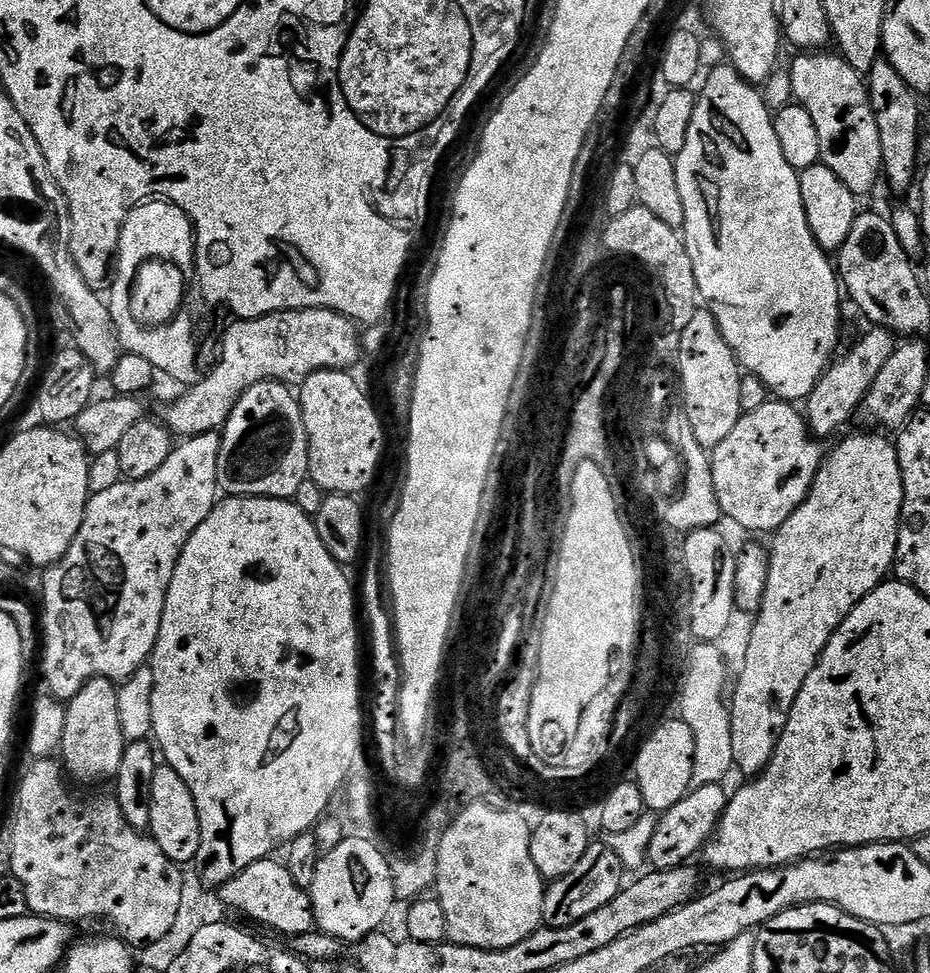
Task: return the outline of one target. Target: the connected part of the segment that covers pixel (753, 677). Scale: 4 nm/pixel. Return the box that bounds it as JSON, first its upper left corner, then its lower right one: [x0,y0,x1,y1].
[730,431,904,778]

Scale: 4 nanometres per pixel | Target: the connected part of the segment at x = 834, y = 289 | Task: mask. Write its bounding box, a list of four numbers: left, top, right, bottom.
[674,66,842,402]

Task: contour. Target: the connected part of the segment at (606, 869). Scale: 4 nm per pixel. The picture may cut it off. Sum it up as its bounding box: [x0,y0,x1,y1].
[543,843,624,928]

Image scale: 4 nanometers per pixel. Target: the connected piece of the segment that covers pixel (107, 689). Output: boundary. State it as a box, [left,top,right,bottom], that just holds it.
[59,676,126,781]

